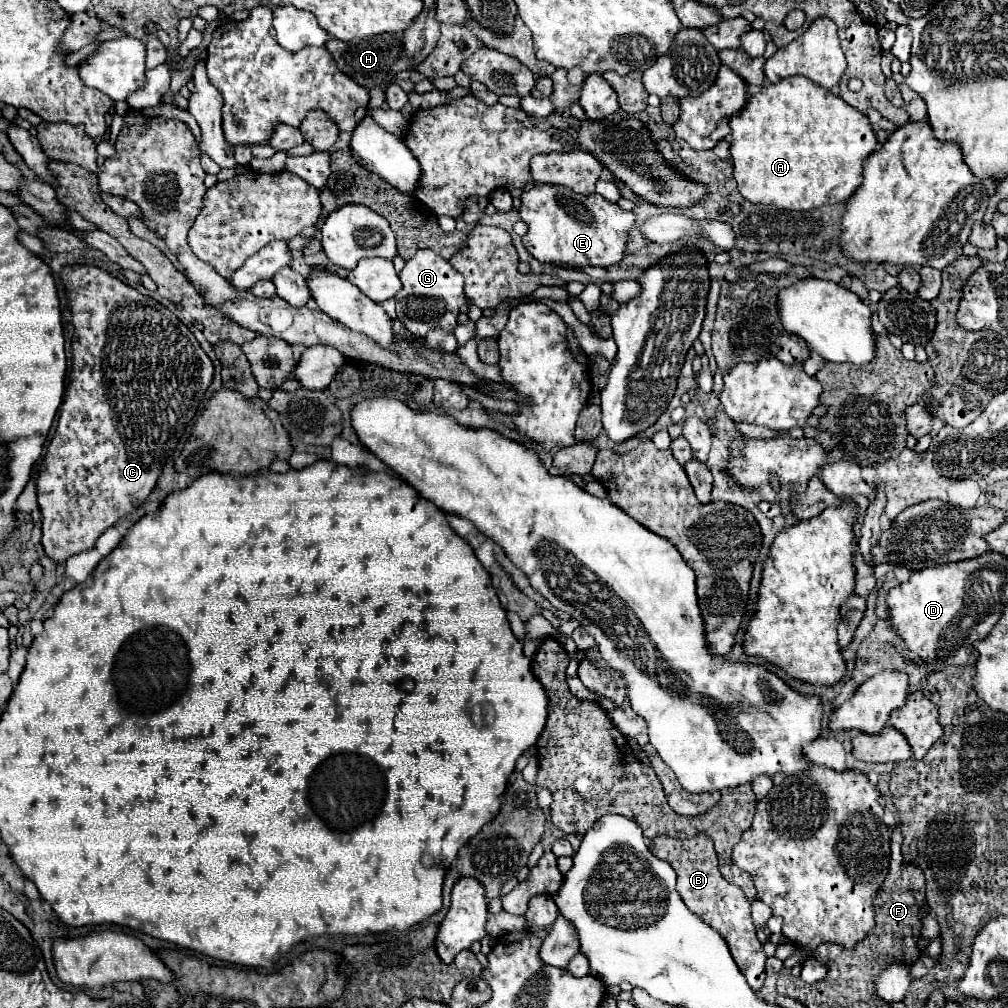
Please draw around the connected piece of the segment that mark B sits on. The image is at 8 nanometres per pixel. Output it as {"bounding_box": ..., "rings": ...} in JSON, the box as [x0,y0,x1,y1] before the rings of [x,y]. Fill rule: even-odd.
{"bounding_box":[651,835,767,991],"rings":[[[695,835],[691,839],[671,839],[671,837],[657,837],[653,839],[651,849],[659,859],[667,861],[677,873],[677,891],[685,905],[699,915],[705,923],[719,931],[719,935],[727,941],[729,951],[739,965],[741,973],[745,975],[747,983],[753,991],[761,989],[765,981],[765,961],[767,955],[763,951],[763,943],[757,939],[757,929],[751,919],[751,903],[747,901],[745,893],[727,883],[717,869],[717,857],[713,849],[713,841],[707,835]]]}

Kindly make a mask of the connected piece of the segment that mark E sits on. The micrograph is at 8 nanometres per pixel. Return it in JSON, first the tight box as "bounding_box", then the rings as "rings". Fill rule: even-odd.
{"bounding_box":[517,183,635,267],"rings":[[[535,183],[535,187],[527,189],[521,195],[521,207],[517,209],[519,219],[527,223],[527,235],[523,237],[523,247],[541,263],[555,263],[561,261],[565,265],[595,265],[595,267],[609,267],[623,259],[625,243],[627,243],[627,229],[635,223],[633,211],[623,211],[619,205],[605,201],[601,195],[581,195],[561,185],[545,185]]]}

